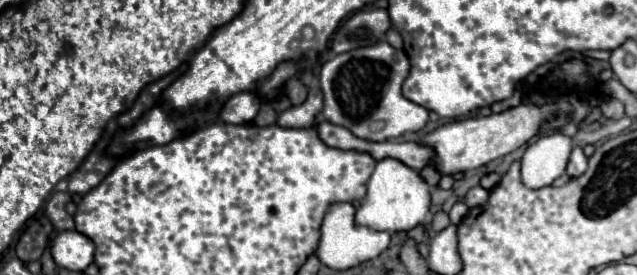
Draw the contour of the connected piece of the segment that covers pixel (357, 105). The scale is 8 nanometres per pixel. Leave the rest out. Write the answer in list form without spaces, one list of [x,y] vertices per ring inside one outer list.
[[[386,41],[370,47],[340,53],[320,71],[320,87],[324,91],[324,119],[342,125],[356,137],[366,141],[386,141],[408,131],[420,131],[428,121],[428,111],[404,99],[400,87],[408,77],[410,63],[404,51],[394,49]]]

